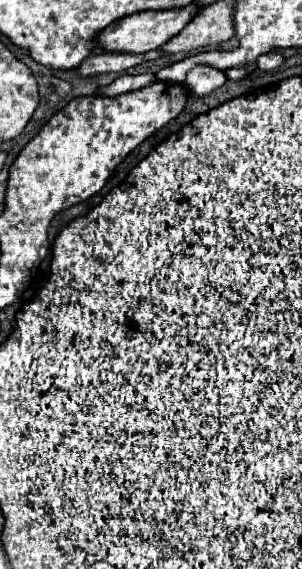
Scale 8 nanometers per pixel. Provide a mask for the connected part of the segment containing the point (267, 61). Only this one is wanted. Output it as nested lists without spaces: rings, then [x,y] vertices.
[[[270,52],[270,54],[262,56],[262,58],[258,58],[256,64],[258,64],[258,68],[264,70],[264,72],[268,72],[268,70],[276,70],[278,66],[284,64],[284,56],[278,54],[278,52]]]

